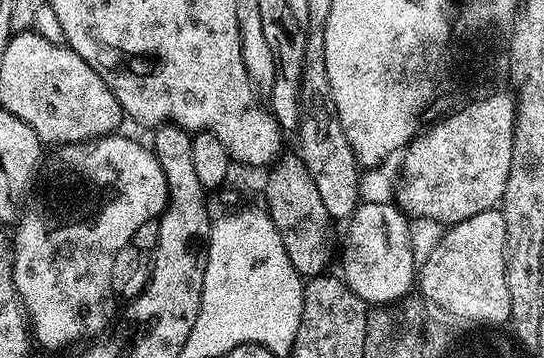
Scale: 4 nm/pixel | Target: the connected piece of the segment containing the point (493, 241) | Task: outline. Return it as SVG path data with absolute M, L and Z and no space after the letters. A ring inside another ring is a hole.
M499 209L478 212L478 216L470 216L470 220L449 225L448 230L436 242L436 247L428 254L428 259L418 266L418 290L425 294L429 303L443 303L451 307L457 314L468 315L468 318L501 319L508 313L508 292L506 268L508 267L508 237L506 236L506 220Z

